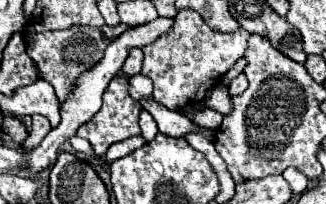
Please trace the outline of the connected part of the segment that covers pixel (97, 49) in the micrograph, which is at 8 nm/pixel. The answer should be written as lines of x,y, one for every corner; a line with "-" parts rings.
117,24
115,28
113,26
101,26
101,28
71,26
65,30
35,30
33,26
27,26
23,30
23,38
27,44
27,54
37,62
41,78
53,84
59,102
65,102
73,92
77,78
89,68
93,68
93,64
97,64
97,60
103,56
107,42
123,34
127,28
129,28
127,24

